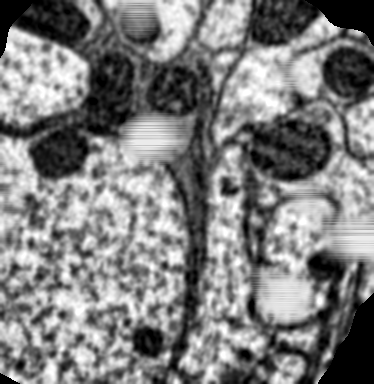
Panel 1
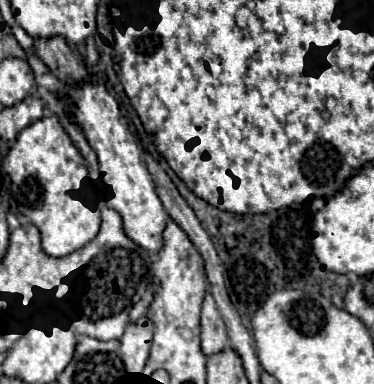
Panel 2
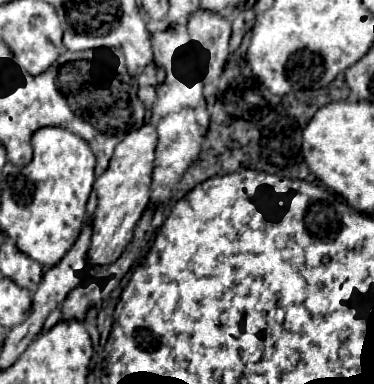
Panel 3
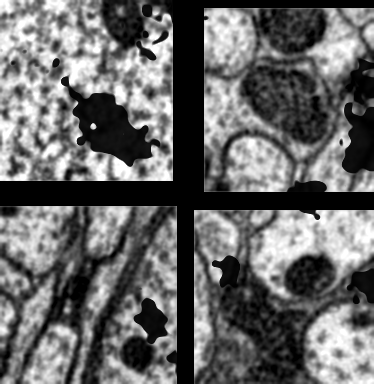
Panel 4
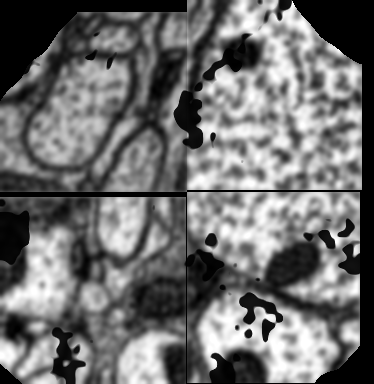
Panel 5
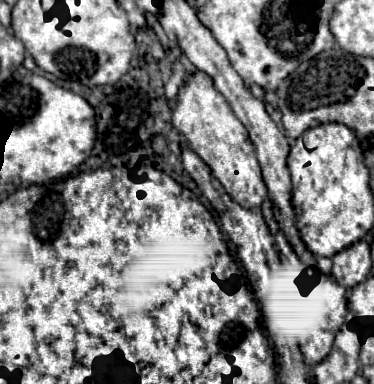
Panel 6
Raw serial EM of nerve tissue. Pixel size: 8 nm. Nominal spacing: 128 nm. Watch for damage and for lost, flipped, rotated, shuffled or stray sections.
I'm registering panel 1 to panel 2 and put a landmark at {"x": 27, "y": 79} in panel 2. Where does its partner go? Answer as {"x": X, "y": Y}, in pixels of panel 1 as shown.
{"x": 273, "y": 368}

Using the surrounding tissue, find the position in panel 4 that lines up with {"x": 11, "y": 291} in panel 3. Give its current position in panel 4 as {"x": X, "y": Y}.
{"x": 1, "y": 305}

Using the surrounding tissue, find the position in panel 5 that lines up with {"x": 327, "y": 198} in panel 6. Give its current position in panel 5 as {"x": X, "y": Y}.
{"x": 87, "y": 105}

